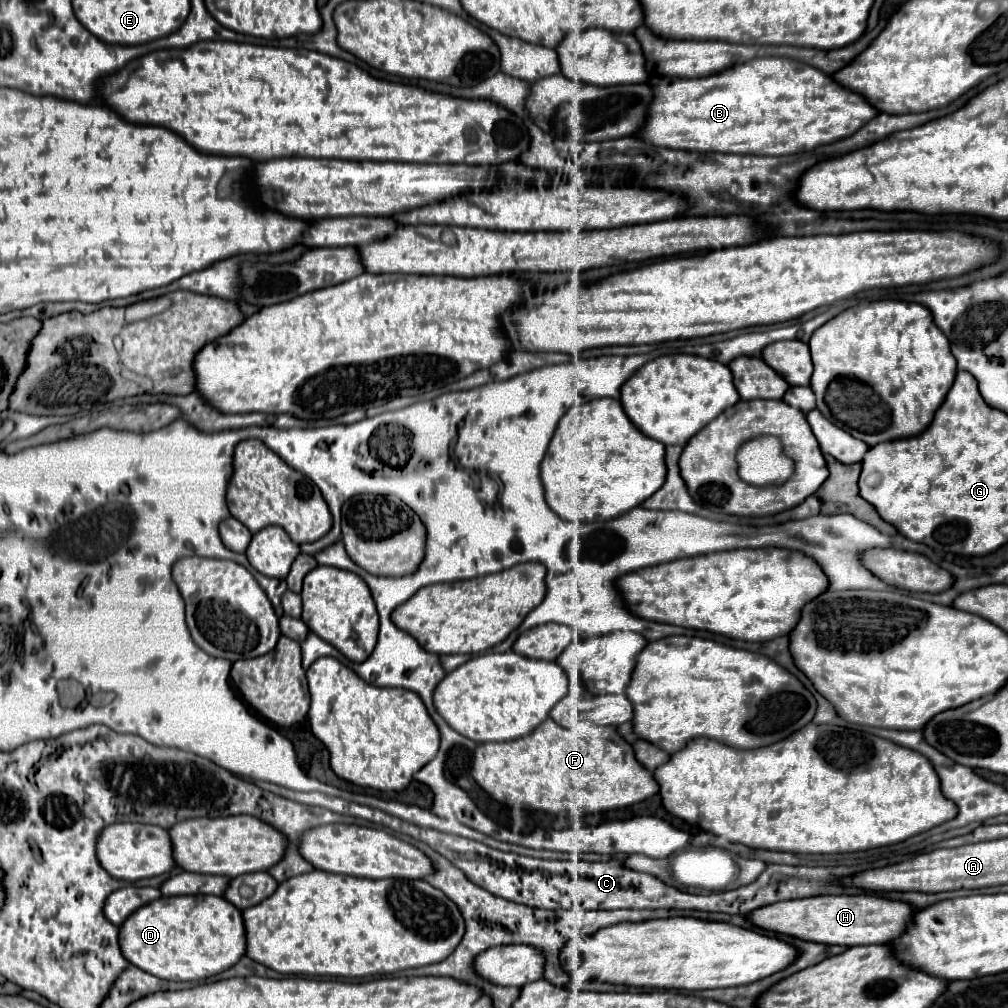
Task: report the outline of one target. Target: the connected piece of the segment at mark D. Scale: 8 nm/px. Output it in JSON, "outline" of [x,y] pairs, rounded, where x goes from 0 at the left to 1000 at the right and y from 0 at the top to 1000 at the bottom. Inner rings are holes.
{"outline":[[[180,888],[180,890],[160,890],[148,900],[140,900],[124,912],[118,920],[118,939],[122,949],[142,963],[168,973],[199,973],[215,967],[229,957],[233,957],[243,947],[243,920],[241,910],[235,900],[213,888]]]}

